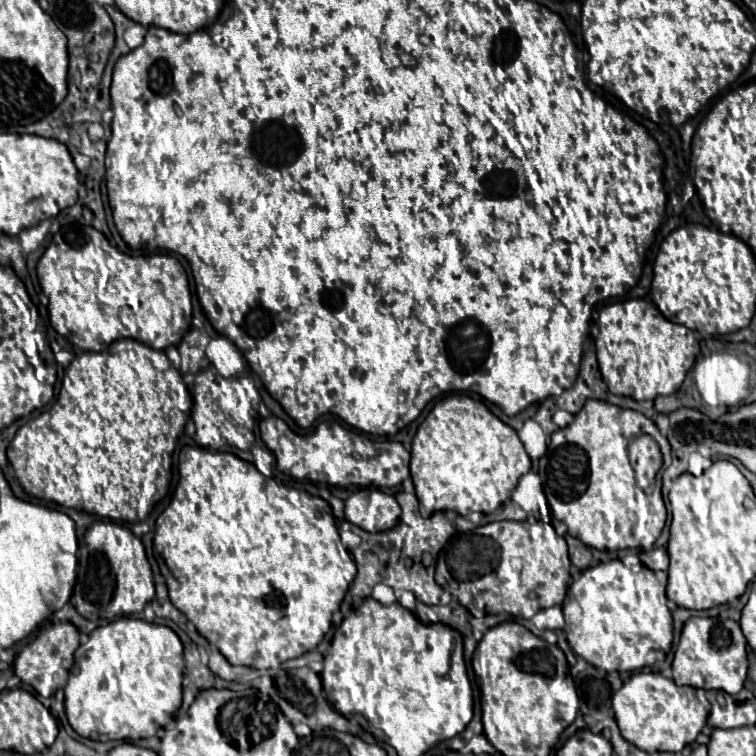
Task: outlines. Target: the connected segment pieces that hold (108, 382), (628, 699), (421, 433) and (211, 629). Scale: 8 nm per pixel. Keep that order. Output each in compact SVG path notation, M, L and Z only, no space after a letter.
M124 338L124 340L116 340L114 342L114 348L108 350L108 354L82 354L80 358L74 358L74 362L70 364L68 368L68 374L66 378L62 380L62 390L58 394L58 400L56 400L56 408L54 410L60 410L56 416L48 416L48 410L42 412L38 418L30 418L14 436L14 440L10 442L8 446L8 460L16 472L16 478L18 482L24 486L24 490L28 494L32 494L34 498L40 498L40 500L50 500L50 502L56 502L60 506L68 506L68 508L76 508L76 510L82 510L82 512L88 512L88 514L98 514L102 518L110 518L110 520L122 520L122 522L138 522L145 520L148 513L153 508L154 503L159 501L166 490L168 490L168 482L171 481L171 465L172 465L172 450L174 450L174 444L176 444L176 438L180 434L180 430L184 428L184 420L186 420L186 412L190 412L190 406L192 406L192 398L190 398L190 392L182 380L182 374L172 368L170 360L164 356L164 352L160 350L154 350L138 340L132 340L132 338Z
M656 672L630 676L628 682L613 693L612 708L622 738L644 752L680 752L696 740L710 714L710 702L704 690L678 686L674 680Z
M452 393L436 402L412 440L410 474L420 500L420 514L428 518L438 510L490 514L502 506L522 474L532 468L514 428L498 420L480 400Z
M184 446L180 452L180 466L178 466L178 486L172 494L168 508L156 520L156 534L154 534L154 548L162 556L166 566L159 566L161 574L166 580L168 593L172 604L186 614L186 618L196 626L196 630L218 650L226 656L226 660L234 666L252 666L258 670L278 668L282 662L290 658L298 658L310 650L314 650L324 634L330 630L332 616L340 608L340 602L354 580L357 567L352 555L342 545L338 528L334 530L334 516L332 508L326 500L318 496L310 496L308 492L295 488L286 488L276 484L272 478L266 478L258 472L258 468L250 462L240 460L230 452L210 452L200 446Z

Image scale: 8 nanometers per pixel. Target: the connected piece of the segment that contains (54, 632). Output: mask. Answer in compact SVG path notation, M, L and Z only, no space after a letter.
M70 622L51 624L40 629L38 636L22 648L22 652L16 656L14 672L22 682L30 684L40 696L48 698L58 688L66 686L68 672L70 672L70 666L74 662L74 652L78 648L78 644L80 644L80 636L78 636L78 628L74 624L70 624Z

